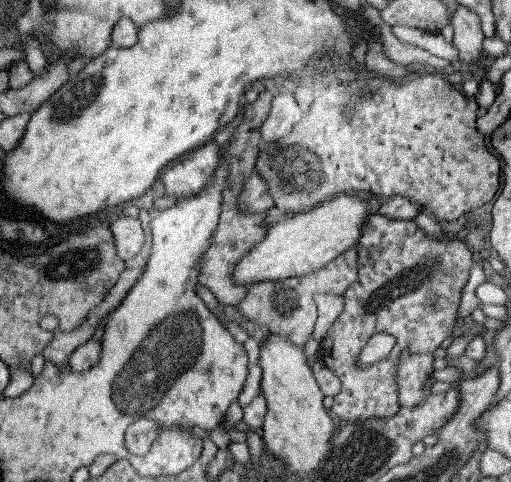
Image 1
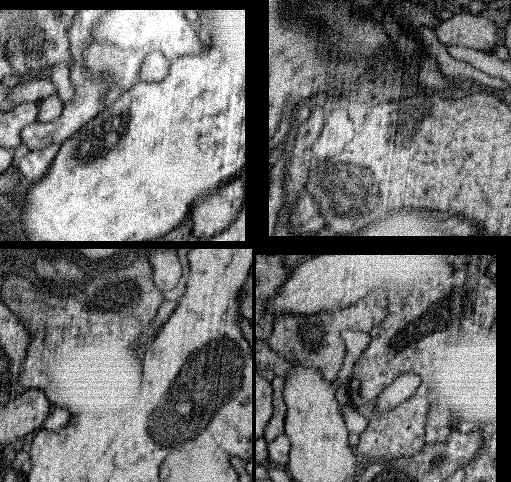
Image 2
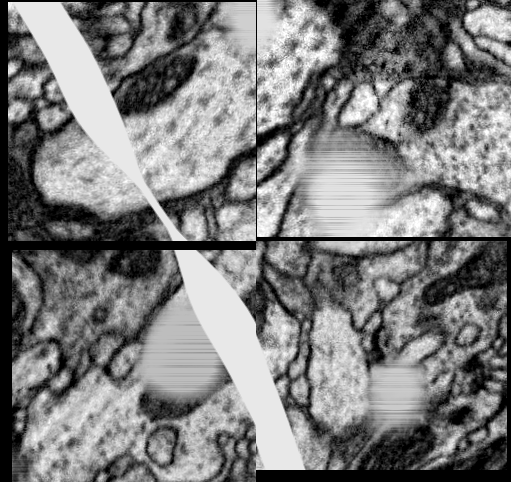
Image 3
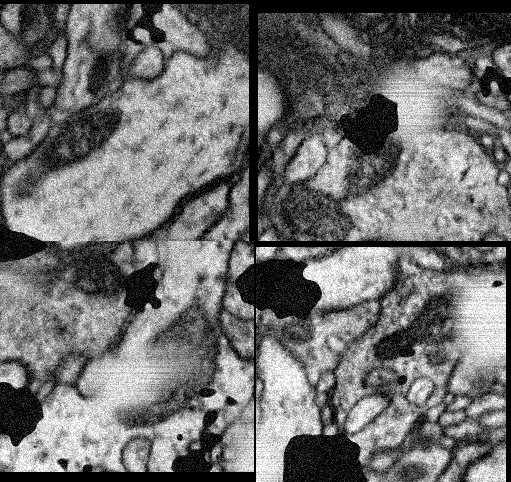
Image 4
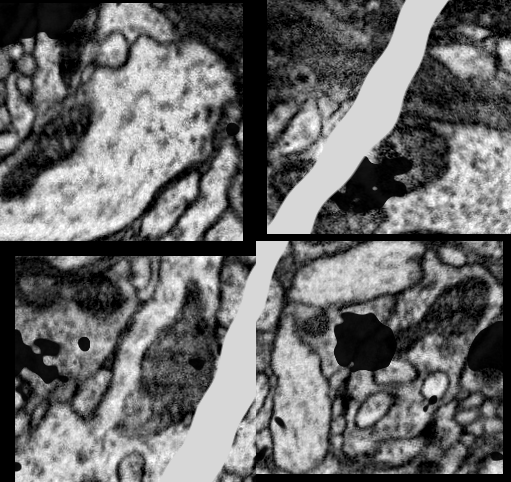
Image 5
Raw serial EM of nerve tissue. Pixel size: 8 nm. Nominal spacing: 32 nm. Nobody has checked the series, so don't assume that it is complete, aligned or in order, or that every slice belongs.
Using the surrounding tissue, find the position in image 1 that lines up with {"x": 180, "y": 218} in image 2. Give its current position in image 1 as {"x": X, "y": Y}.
{"x": 150, "y": 184}

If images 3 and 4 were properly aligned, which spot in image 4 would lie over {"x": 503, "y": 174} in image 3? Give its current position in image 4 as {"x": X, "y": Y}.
{"x": 450, "y": 227}

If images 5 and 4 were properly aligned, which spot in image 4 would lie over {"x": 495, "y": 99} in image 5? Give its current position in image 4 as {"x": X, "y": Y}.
{"x": 458, "y": 105}

